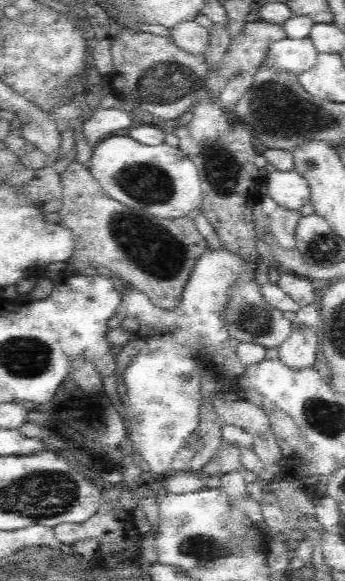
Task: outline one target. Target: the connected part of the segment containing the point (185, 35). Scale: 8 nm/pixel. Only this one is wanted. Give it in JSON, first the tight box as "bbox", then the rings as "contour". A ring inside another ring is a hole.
{"bbox":[169,20,208,54],"contour":[[[195,20],[182,21],[169,28],[169,35],[181,51],[203,54],[208,44],[208,30]]]}

